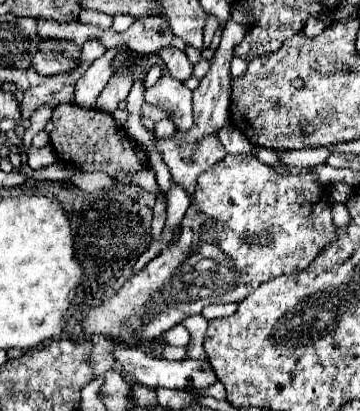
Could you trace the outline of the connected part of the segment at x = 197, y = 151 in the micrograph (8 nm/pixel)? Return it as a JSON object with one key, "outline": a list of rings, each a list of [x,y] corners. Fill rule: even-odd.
{"outline":[[[229,18],[227,26],[223,28],[223,38],[219,48],[215,50],[215,56],[211,60],[211,70],[207,72],[205,78],[201,78],[199,88],[193,90],[193,112],[195,112],[195,126],[187,132],[175,132],[171,138],[155,138],[155,146],[163,158],[163,162],[169,166],[171,180],[175,184],[181,184],[189,194],[193,194],[197,176],[211,168],[215,162],[223,160],[227,154],[223,144],[215,138],[215,132],[229,122],[229,104],[231,104],[231,76],[229,76],[229,64],[231,64],[231,50],[239,40],[243,40],[247,26],[235,22]]]}

